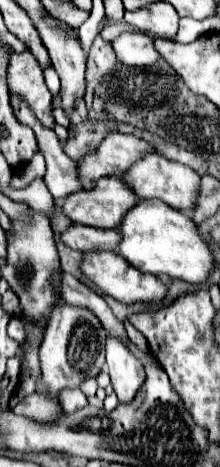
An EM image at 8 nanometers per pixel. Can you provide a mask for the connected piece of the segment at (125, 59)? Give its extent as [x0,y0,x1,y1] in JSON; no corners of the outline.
[112,33,160,67]

